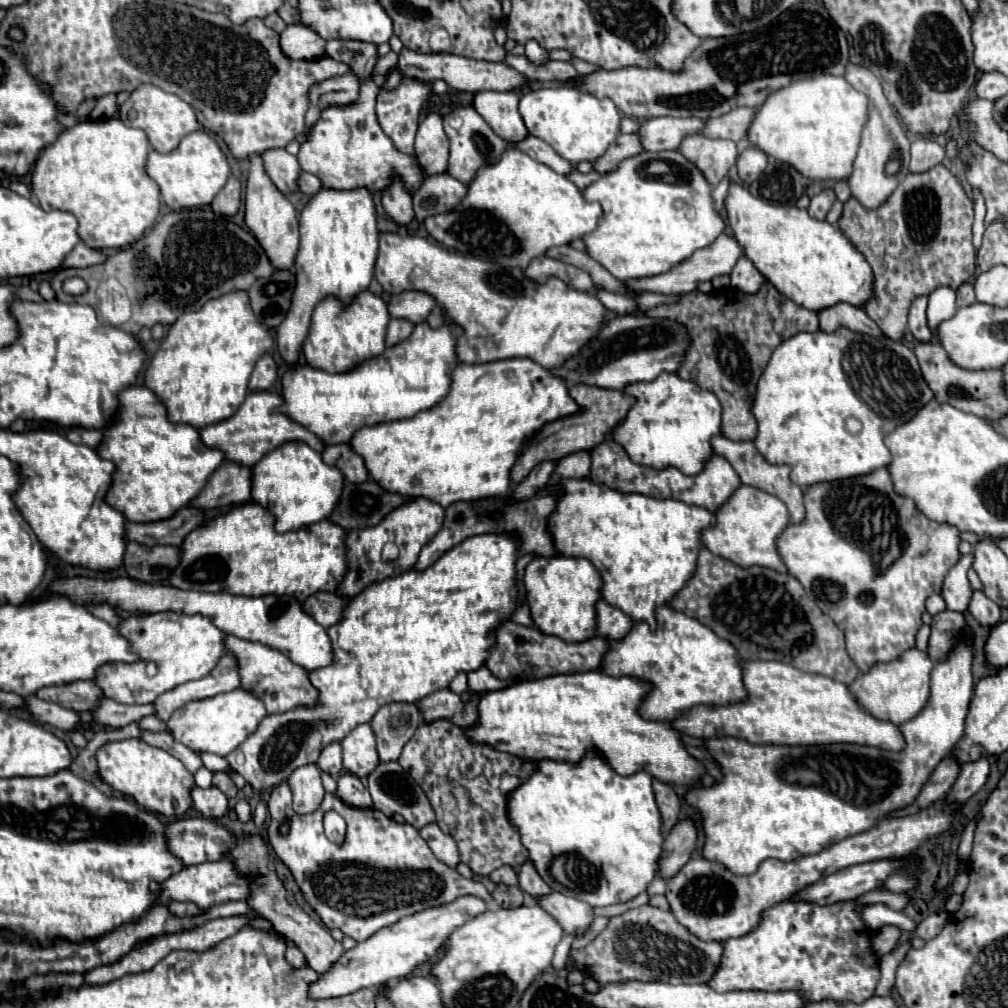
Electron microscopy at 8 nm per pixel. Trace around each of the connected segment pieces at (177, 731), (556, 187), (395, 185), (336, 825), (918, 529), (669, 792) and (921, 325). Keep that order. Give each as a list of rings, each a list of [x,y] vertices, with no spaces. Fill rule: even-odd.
[[[237,688],[177,708],[167,720],[167,728],[177,742],[185,744],[193,752],[213,752],[219,756],[227,756],[257,728],[263,716],[267,716],[263,702],[257,696],[249,694],[247,690]]]
[[[507,148],[495,164],[477,170],[475,178],[467,184],[465,198],[459,202],[455,210],[429,216],[425,220],[425,228],[445,248],[463,254],[473,254],[477,258],[489,258],[501,266],[509,266],[509,268],[517,266],[525,270],[529,262],[537,256],[543,256],[547,248],[569,244],[573,238],[583,238],[585,234],[593,232],[597,228],[599,216],[601,216],[601,206],[597,202],[591,204],[585,202],[579,188],[573,182],[569,182],[565,176],[533,160],[521,150]]]
[[[401,180],[391,182],[387,190],[383,190],[383,208],[385,212],[397,222],[397,224],[407,224],[413,220],[413,204],[411,204],[411,194],[407,192],[405,184]]]
[[[327,812],[325,818],[323,818],[323,824],[325,824],[325,834],[333,840],[339,840],[343,838],[343,828],[345,828],[345,822],[339,814],[335,812]]]
[[[887,468],[845,480],[811,484],[803,490],[803,504],[805,520],[789,524],[781,532],[775,544],[777,552],[787,572],[801,582],[805,594],[843,630],[849,656],[859,670],[867,672],[875,662],[889,662],[913,648],[925,600],[941,590],[945,574],[959,560],[959,530],[933,520],[927,526],[927,518],[915,504],[893,490]]]
[[[653,782],[653,790],[655,790],[655,800],[661,812],[661,820],[663,820],[663,834],[669,834],[671,828],[677,824],[679,820],[679,798],[673,792],[673,788],[665,782]]]
[[[927,296],[915,298],[909,308],[909,320],[907,320],[909,332],[921,342],[927,342],[931,338],[931,330],[927,328],[927,320],[925,320],[925,308],[927,308]]]

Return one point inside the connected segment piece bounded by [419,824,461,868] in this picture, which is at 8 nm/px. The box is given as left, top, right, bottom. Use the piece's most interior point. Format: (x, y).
(444, 847)

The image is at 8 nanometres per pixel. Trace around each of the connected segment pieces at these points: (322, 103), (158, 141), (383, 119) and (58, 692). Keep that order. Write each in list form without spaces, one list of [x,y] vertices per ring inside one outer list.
[[[347,72],[341,76],[327,78],[309,88],[309,112],[307,112],[307,128],[319,118],[321,110],[331,104],[349,104],[359,98],[361,78],[355,72]]]
[[[141,84],[137,90],[133,90],[131,92],[131,102],[133,102],[133,108],[137,110],[137,118],[131,124],[135,128],[145,130],[153,150],[157,150],[161,154],[167,154],[167,152],[175,150],[183,136],[187,136],[189,132],[199,130],[199,122],[195,118],[193,108],[187,102],[183,102],[179,96],[163,92],[161,88],[157,88],[153,84]]]
[[[403,78],[403,84],[393,90],[393,94],[377,94],[377,120],[383,132],[393,140],[399,152],[413,158],[413,140],[419,124],[419,112],[427,96],[427,86],[413,78]]]
[[[77,680],[61,686],[45,686],[37,690],[35,696],[71,708],[75,712],[89,712],[103,694],[93,680]]]

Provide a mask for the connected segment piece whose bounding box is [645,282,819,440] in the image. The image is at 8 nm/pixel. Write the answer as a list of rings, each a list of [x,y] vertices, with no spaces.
[[[765,282],[757,294],[745,294],[739,290],[719,290],[703,294],[699,290],[681,294],[675,304],[659,304],[645,312],[651,318],[665,318],[679,322],[689,332],[689,346],[685,350],[683,362],[679,364],[677,374],[685,380],[699,384],[703,390],[709,390],[717,396],[723,406],[721,434],[729,440],[753,440],[757,434],[757,422],[751,416],[755,386],[763,374],[771,352],[797,332],[817,332],[819,320],[817,312],[811,312],[793,300],[785,298],[775,290],[773,284]]]

